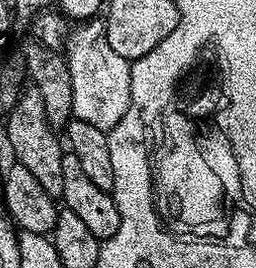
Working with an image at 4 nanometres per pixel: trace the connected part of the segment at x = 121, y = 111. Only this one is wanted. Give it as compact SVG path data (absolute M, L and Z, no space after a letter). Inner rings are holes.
M87 20L76 26L79 27L68 33L65 43L65 61L73 86L73 117L110 132L129 108L131 62L113 52L102 21Z

